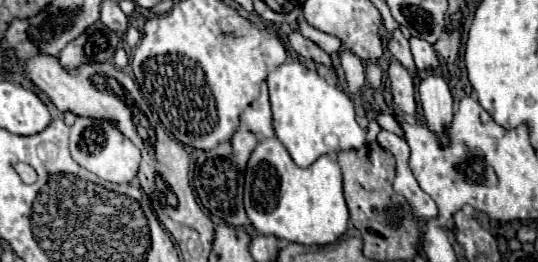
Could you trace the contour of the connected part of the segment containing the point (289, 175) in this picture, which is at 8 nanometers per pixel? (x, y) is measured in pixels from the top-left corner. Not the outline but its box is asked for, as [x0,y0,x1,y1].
[244,137,348,245]

